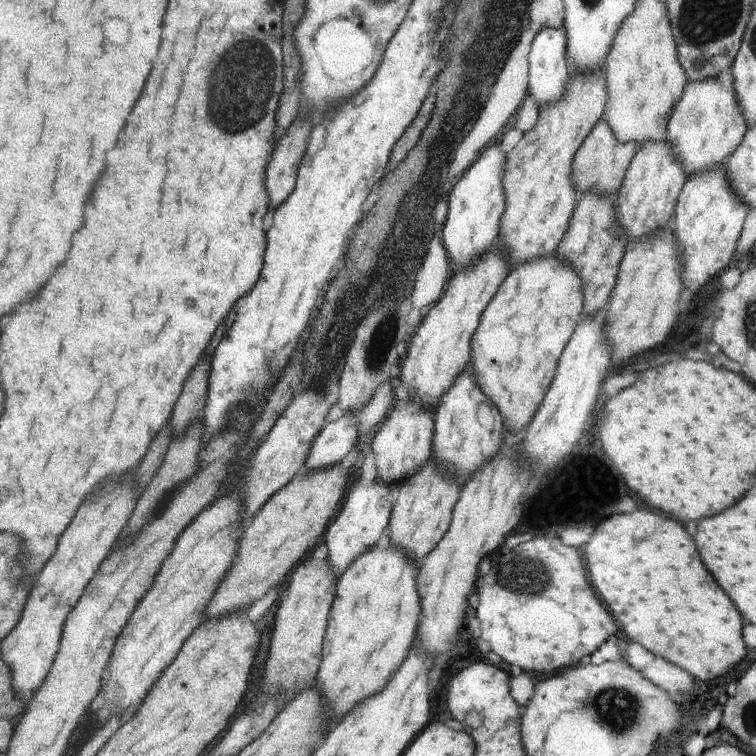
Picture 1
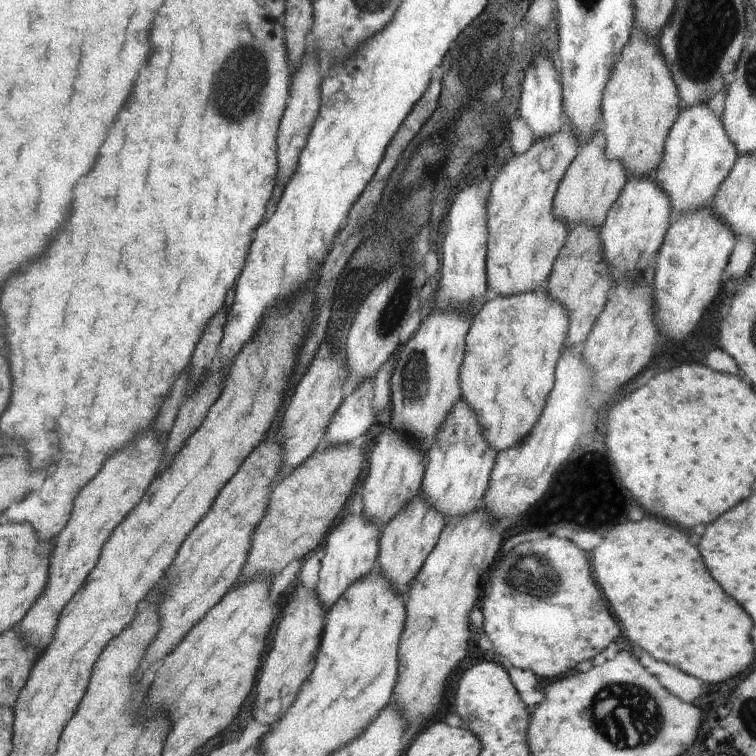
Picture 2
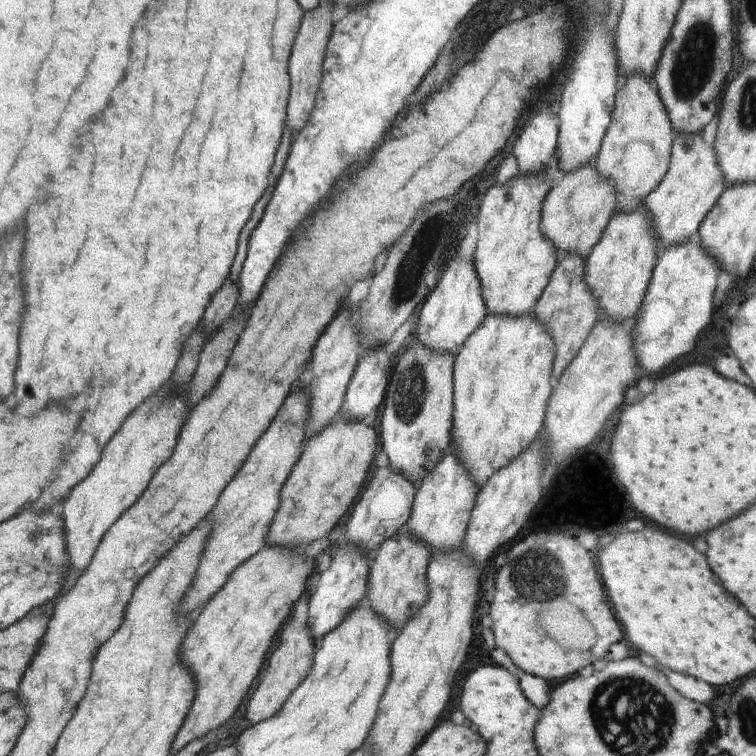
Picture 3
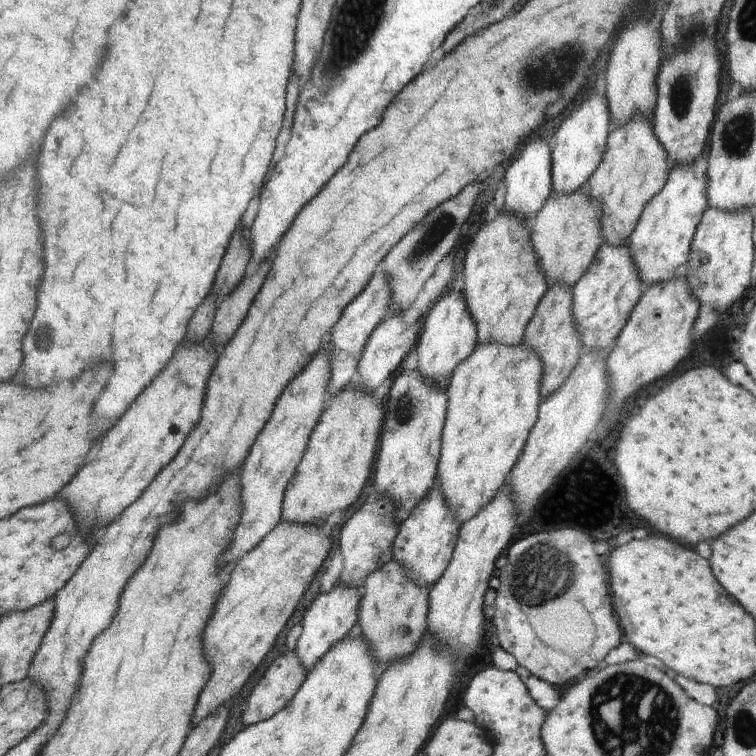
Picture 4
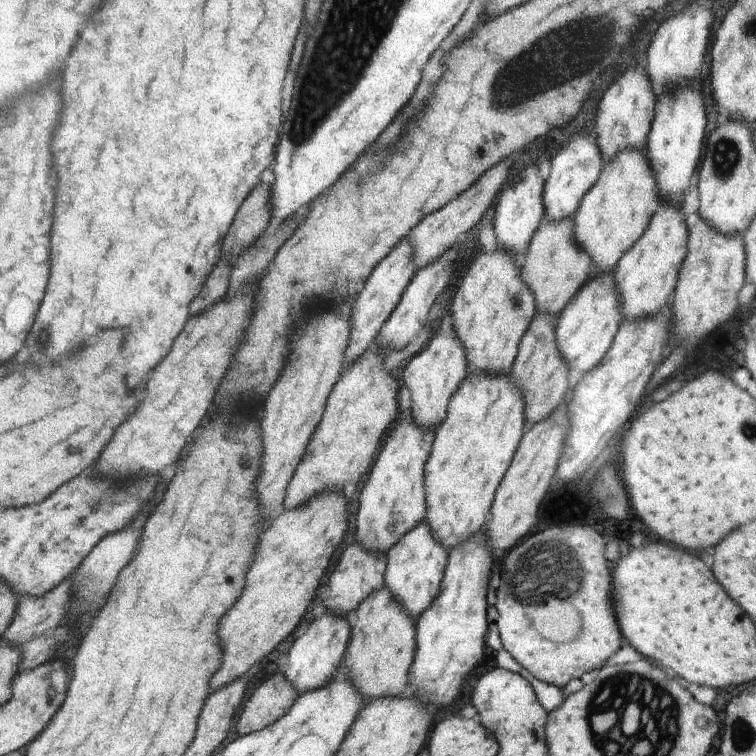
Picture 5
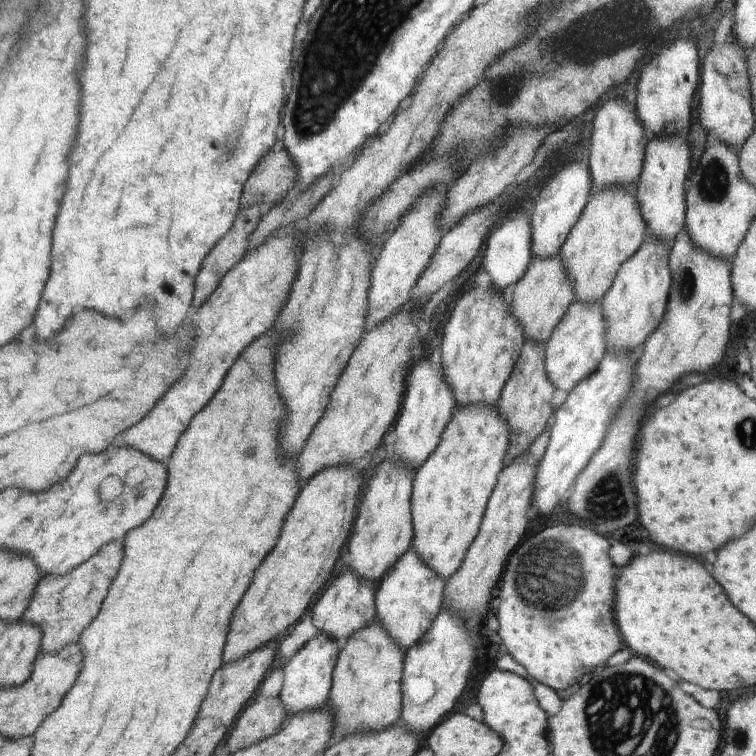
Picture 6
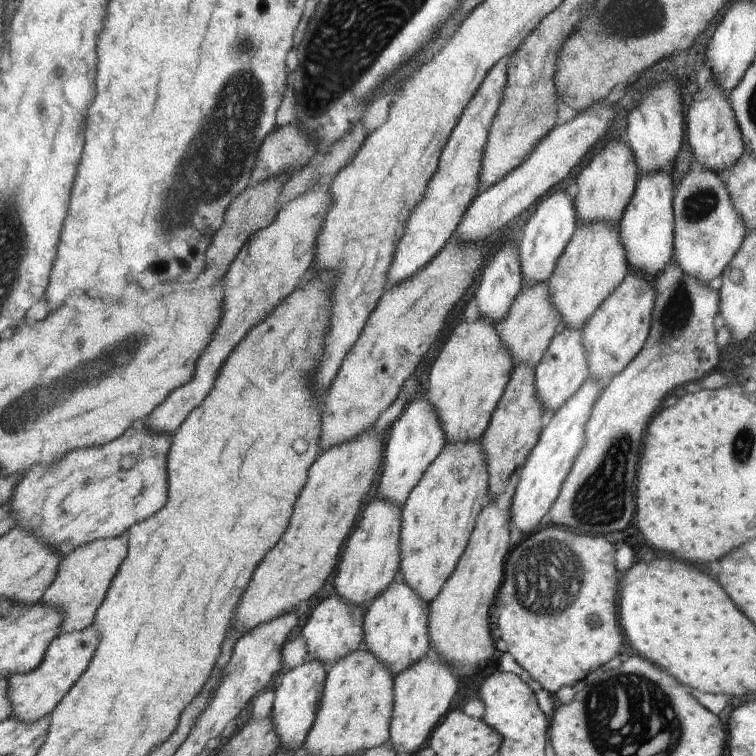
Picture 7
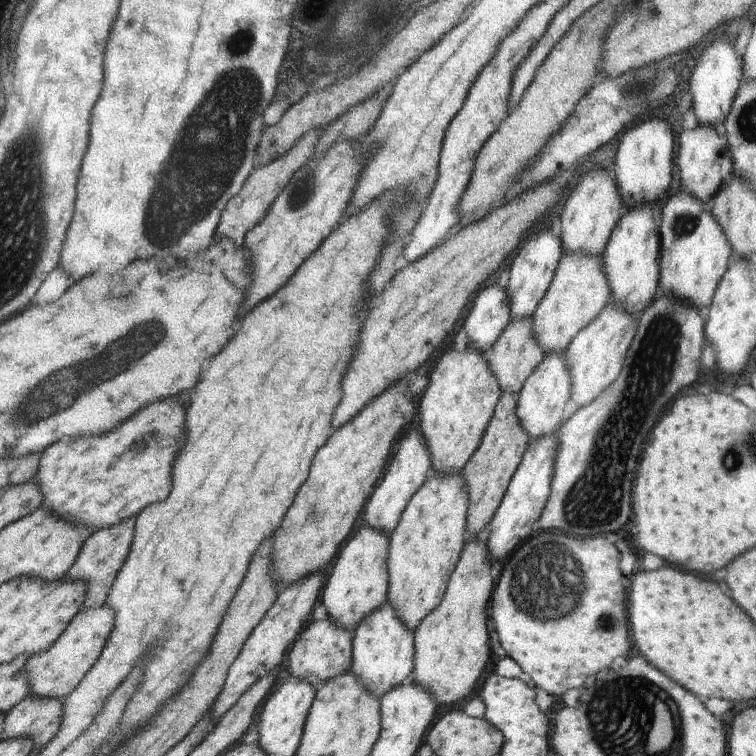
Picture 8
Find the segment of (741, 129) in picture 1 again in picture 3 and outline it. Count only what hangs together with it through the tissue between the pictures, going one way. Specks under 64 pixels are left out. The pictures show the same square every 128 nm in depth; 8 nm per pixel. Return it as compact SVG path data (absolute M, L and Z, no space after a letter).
M677 132L672 142L668 172L644 200L658 251L686 244L697 235L704 218L720 199L725 188L722 170L716 162L714 144L706 145L702 132Z

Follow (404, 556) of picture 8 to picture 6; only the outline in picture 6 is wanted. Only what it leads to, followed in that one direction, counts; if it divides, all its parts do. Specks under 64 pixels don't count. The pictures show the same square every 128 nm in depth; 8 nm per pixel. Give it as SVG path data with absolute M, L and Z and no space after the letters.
M496 407L456 408L435 451L415 472L411 494L411 548L444 581L460 568L476 538L489 496L505 465L508 435Z

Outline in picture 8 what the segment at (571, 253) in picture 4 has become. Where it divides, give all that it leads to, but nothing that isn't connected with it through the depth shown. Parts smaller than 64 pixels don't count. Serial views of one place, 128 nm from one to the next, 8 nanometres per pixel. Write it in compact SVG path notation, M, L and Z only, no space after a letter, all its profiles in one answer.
M512 318L498 340L492 344L492 348L486 354L488 358L488 368L496 376L500 390L502 392L518 392L524 386L526 380L536 371L536 368L545 358L544 348L534 338L532 332L532 318Z

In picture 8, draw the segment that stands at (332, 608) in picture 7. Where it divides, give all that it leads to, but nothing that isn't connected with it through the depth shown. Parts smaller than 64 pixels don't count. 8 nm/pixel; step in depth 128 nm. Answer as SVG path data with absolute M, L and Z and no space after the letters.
M328 616L324 620L313 620L288 650L286 659L290 675L312 684L317 691L327 680L346 673L351 665L353 632L335 627Z

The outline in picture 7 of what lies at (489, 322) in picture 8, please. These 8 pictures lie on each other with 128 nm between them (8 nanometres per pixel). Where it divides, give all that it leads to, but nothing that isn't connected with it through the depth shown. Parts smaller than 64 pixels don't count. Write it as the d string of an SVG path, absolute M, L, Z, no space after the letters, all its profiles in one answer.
M517 246L501 248L482 270L475 294L479 316L498 324L508 314L522 287Z

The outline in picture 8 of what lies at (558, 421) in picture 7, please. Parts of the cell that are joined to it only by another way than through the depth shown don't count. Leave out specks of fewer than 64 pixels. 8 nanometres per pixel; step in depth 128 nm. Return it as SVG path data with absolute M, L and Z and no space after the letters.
M558 430L552 436L530 440L520 465L510 479L506 494L486 532L488 552L496 572L504 560L537 531L537 520L540 520L550 496L556 448L558 448Z

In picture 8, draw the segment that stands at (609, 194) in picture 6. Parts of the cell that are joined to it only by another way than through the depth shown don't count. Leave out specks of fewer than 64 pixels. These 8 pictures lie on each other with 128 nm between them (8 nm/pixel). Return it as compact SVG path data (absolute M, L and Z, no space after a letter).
M566 252L558 262L552 283L532 318L532 332L545 354L562 354L576 334L585 328L610 302L610 286L602 268L602 254L588 256Z

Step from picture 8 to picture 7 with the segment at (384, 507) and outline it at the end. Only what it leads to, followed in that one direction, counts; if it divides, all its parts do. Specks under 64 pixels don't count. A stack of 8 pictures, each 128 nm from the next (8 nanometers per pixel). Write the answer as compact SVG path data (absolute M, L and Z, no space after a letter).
M425 386L422 394L403 410L400 418L388 430L383 458L384 470L382 470L377 493L378 498L393 504L394 507L404 506L410 491L420 482L426 468L447 444L436 413L427 401L426 391Z

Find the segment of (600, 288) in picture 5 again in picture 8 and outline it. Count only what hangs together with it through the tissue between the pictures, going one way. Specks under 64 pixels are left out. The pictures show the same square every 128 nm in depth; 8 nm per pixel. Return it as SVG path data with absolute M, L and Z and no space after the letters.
M566 352L562 354L545 354L545 358L535 372L526 380L518 393L516 416L520 426L526 430L531 440L552 436L564 423L564 407L572 394L572 376L568 372Z

